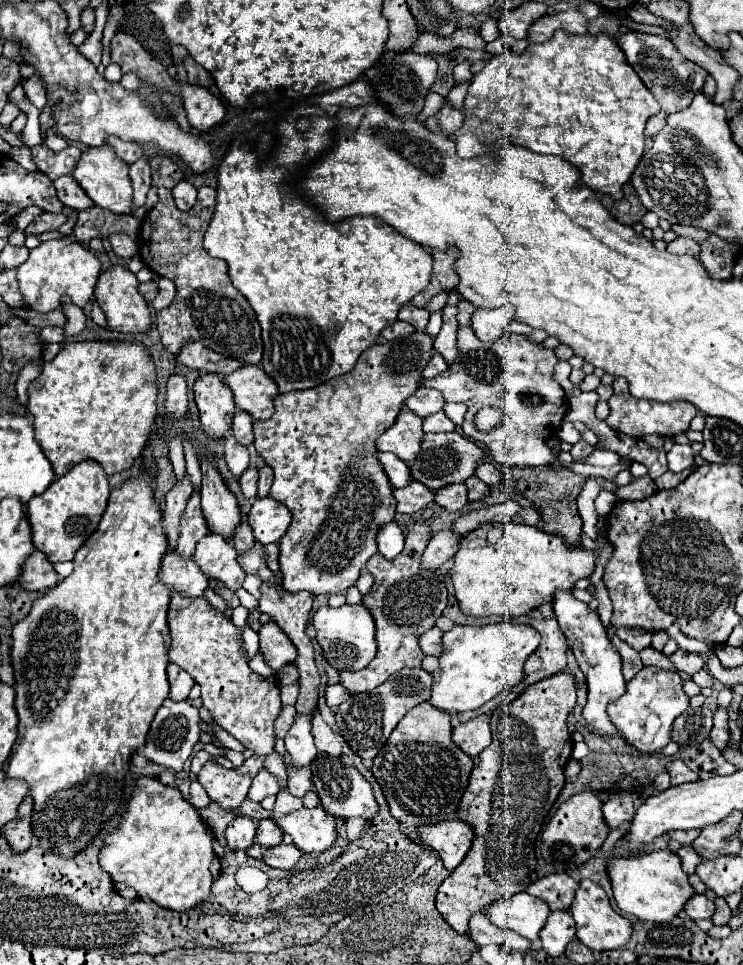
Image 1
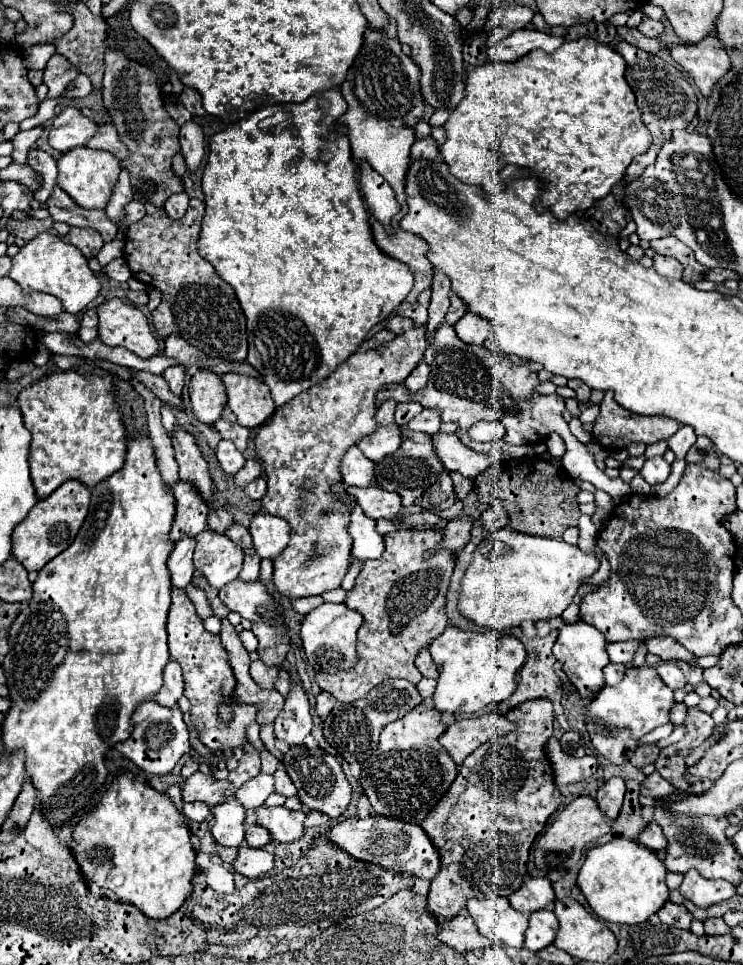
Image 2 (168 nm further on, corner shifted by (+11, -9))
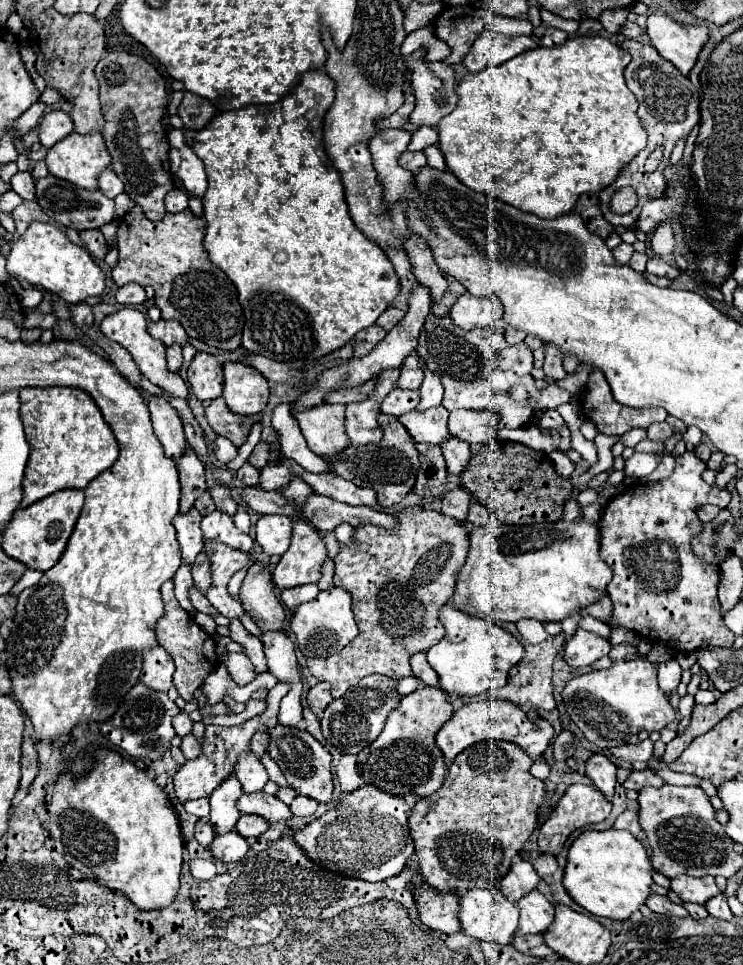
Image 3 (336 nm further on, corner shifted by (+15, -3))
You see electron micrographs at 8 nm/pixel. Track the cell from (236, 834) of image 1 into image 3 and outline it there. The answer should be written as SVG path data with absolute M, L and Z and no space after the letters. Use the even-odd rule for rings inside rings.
M228 777L216 791L210 795L210 825L218 835L230 833L236 829L236 823L240 819L240 811L236 807L238 799L242 795L240 781L234 777Z

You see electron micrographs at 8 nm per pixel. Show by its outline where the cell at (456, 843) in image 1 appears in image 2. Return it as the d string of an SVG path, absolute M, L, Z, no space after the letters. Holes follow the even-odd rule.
M354 815L330 827L326 837L334 847L342 849L350 857L366 863L378 863L380 867L394 873L412 875L420 879L432 879L434 873L438 873L440 855L436 853L436 847L430 845L428 835L422 833L422 829L412 821L400 821L382 815L368 815L368 817Z

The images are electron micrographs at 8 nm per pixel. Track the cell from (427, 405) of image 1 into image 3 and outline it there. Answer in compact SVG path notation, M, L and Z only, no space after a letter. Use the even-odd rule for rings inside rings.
M392 389L390 395L384 399L380 411L386 415L394 415L400 417L408 411L412 411L420 401L420 393L418 391L406 391L406 389Z

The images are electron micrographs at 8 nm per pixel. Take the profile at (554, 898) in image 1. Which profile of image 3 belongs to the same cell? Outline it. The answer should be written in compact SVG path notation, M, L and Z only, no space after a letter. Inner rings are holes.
M516 861L508 875L502 877L500 881L500 891L510 903L516 903L522 895L528 895L528 891L534 891L536 885L540 883L540 877L532 863L528 861Z

